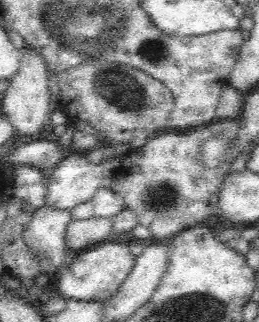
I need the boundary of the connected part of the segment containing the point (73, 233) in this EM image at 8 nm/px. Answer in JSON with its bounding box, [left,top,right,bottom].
[66,217,113,251]

